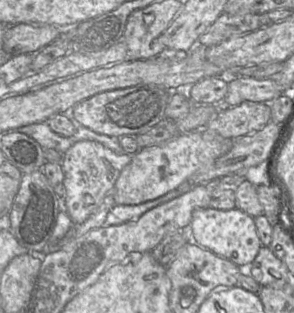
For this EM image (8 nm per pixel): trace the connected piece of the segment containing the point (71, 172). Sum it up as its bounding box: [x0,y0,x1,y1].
[61,140,131,224]

